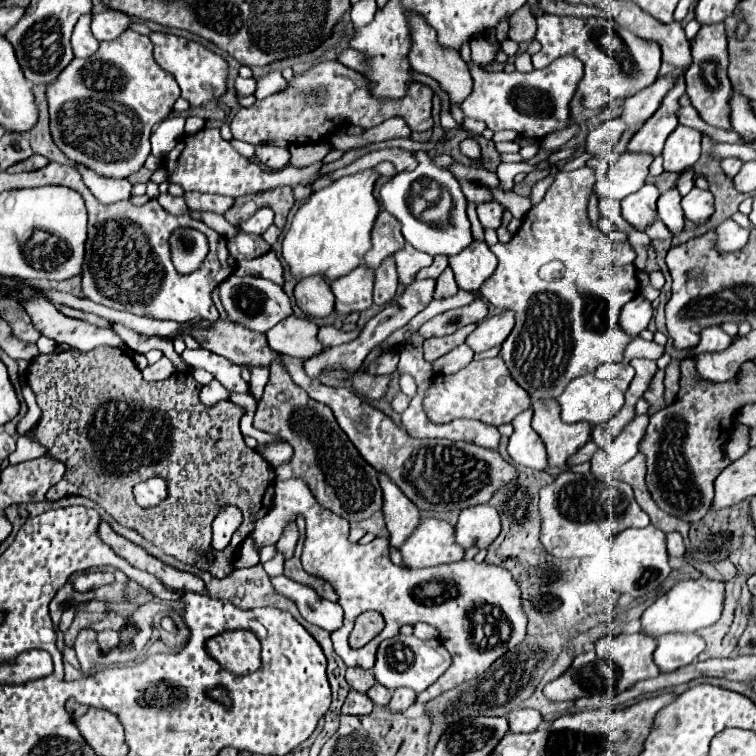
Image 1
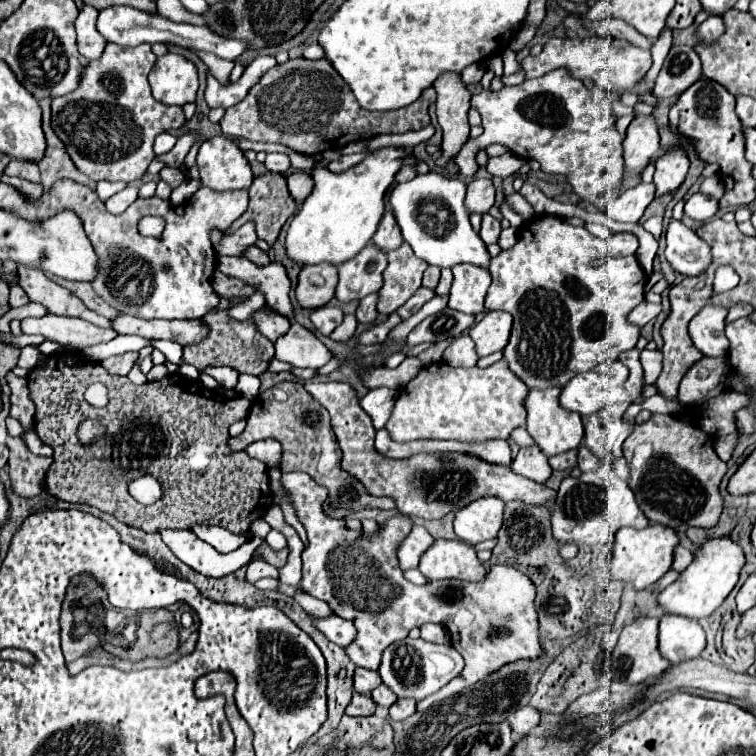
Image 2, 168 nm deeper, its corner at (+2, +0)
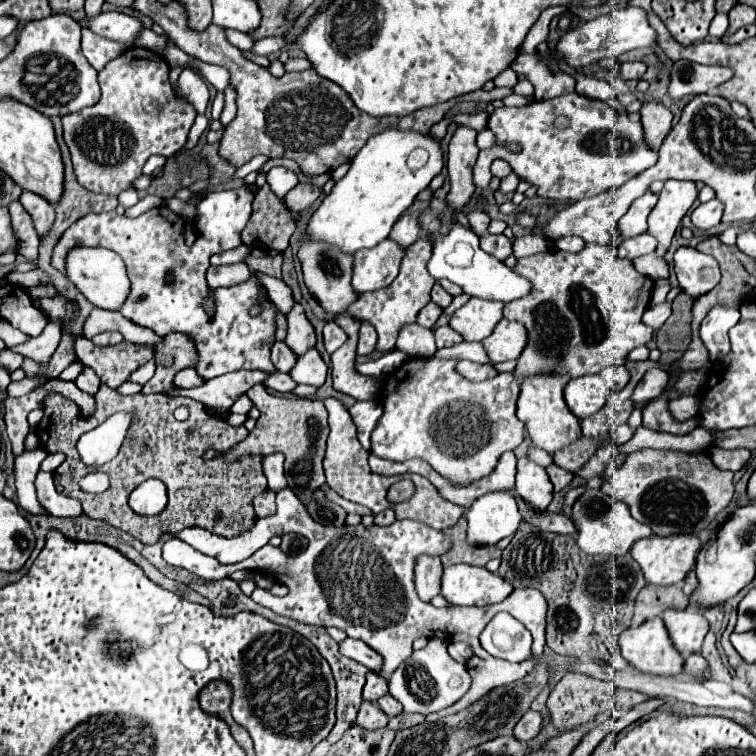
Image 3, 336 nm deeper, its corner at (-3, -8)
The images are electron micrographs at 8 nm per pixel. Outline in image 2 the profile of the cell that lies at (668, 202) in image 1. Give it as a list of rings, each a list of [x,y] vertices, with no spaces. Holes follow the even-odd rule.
[[[672,220],[666,230],[666,260],[682,276],[698,276],[712,262],[710,246],[682,222]]]

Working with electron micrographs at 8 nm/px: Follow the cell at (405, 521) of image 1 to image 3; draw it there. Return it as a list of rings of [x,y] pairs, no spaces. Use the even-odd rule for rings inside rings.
[[[421,554],[415,562],[415,588],[421,600],[429,602],[439,594],[439,576],[441,576],[441,558]]]

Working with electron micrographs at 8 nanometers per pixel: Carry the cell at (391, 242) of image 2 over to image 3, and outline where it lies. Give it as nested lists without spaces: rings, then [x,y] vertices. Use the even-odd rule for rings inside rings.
[[[407,210],[401,214],[401,218],[395,222],[389,238],[395,240],[401,248],[407,248],[411,246],[417,238],[419,238],[419,224],[417,224],[417,216],[419,212],[413,212],[413,210]]]

